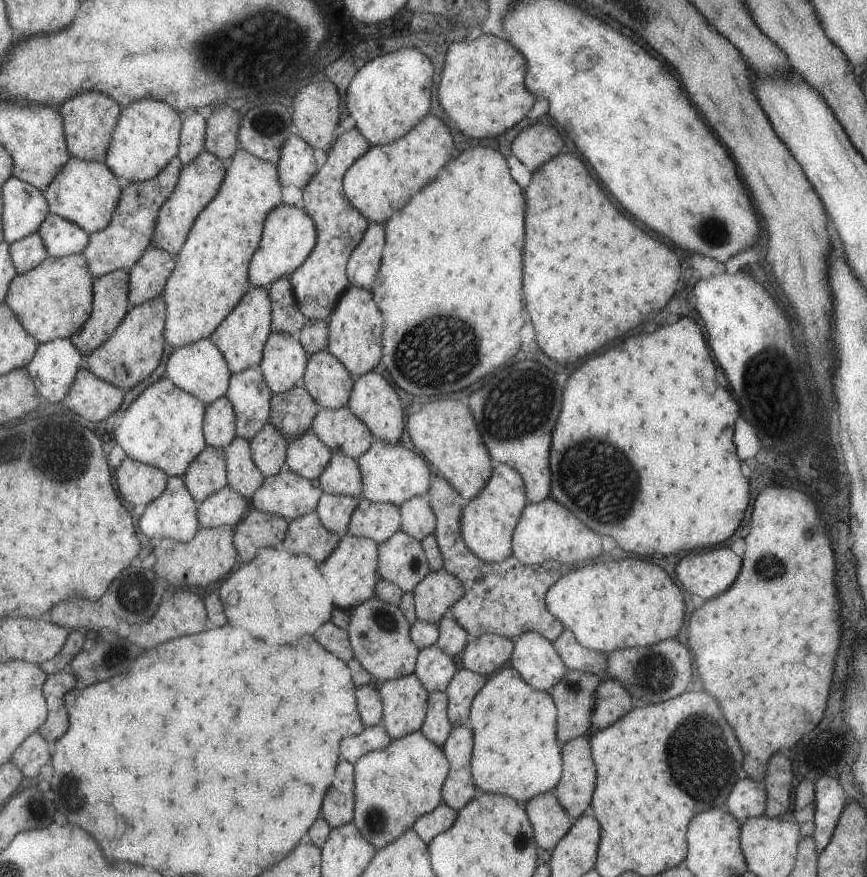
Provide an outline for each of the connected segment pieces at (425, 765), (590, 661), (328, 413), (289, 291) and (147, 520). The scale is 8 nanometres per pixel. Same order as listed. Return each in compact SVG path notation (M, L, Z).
M415 731L392 740L381 750L362 754L354 762L352 823L375 850L399 838L420 817L442 802L441 789L449 770L437 745Z
M564 628L552 645L567 670L573 669L582 673L591 673L599 676L600 680L607 677L605 674L608 665L606 654L581 646L569 629Z
M320 407L310 431L325 443L331 454L341 453L357 460L373 442L369 429L348 409Z
M353 128L337 135L327 152L327 160L316 170L311 180L302 188L302 209L309 215L316 230L316 243L301 266L288 278L281 277L267 287L270 298L270 327L273 333L296 336L308 320L327 321L338 298L349 287L346 262L351 251L359 244L368 220L347 200L343 194L344 172L369 150L371 145Z
M167 477L165 490L151 502L145 505L143 514L135 518L139 530L149 539L170 538L171 540L186 543L193 538L199 528L196 515L196 502L185 488L182 477Z

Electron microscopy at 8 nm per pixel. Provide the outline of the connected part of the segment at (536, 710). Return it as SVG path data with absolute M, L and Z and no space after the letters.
M511 666L488 676L470 702L468 726L473 735L470 773L478 792L506 796L524 804L530 798L553 792L562 773L561 744L556 737L556 706L547 691L532 689Z

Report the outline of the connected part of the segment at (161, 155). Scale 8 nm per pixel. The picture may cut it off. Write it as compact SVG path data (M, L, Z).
M141 100L131 103L117 117L103 163L117 178L123 178L129 183L152 179L177 154L181 117L165 102Z

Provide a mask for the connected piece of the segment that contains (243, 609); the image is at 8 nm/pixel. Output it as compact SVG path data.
M281 547L256 549L251 562L241 564L223 580L218 597L231 626L245 628L269 646L293 646L299 636L313 634L317 626L330 622L334 609L333 592L321 576L319 565L307 555L292 555Z

